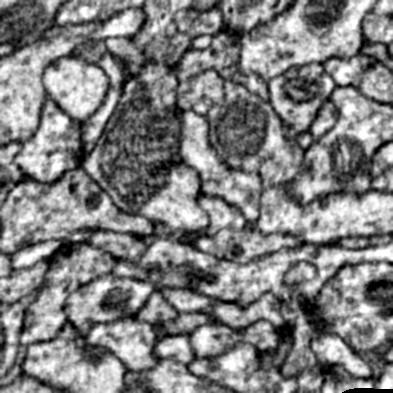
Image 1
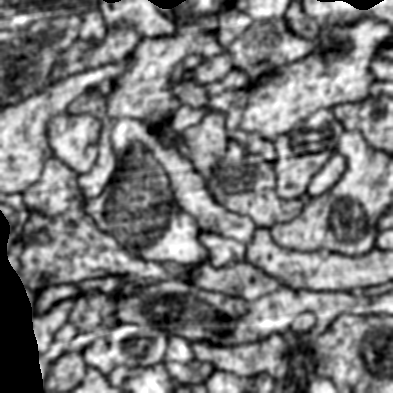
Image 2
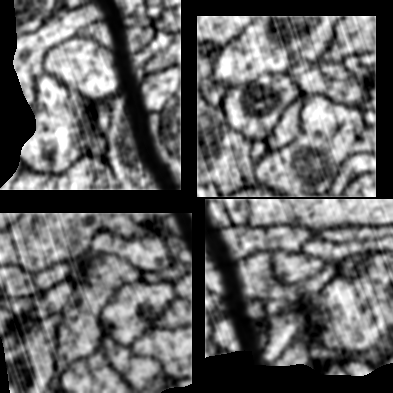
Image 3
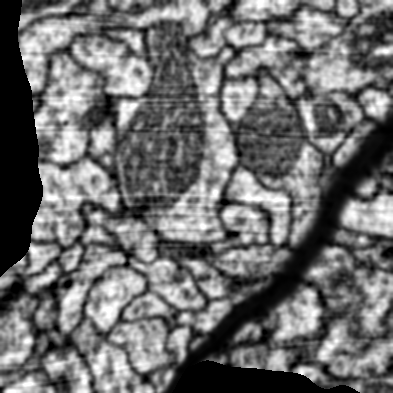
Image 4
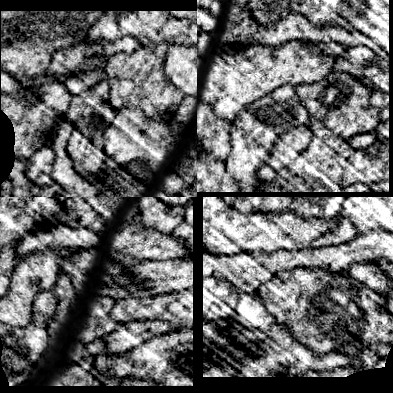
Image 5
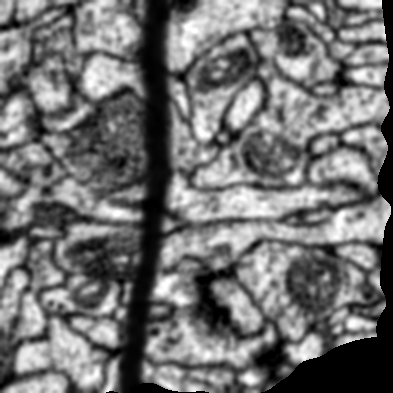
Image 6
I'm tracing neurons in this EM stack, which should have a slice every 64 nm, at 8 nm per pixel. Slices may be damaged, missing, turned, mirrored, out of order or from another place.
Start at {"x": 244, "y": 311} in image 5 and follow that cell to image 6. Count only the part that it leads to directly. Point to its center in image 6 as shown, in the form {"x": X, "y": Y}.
{"x": 225, "y": 293}

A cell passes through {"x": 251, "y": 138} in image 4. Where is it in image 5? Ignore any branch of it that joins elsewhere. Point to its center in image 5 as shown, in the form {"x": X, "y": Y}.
{"x": 207, "y": 180}

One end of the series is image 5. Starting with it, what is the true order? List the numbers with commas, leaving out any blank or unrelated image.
5, 6, 2, 1, 3, 4

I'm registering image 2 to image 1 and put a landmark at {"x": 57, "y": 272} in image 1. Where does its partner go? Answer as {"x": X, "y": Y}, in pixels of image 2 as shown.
{"x": 77, "y": 320}

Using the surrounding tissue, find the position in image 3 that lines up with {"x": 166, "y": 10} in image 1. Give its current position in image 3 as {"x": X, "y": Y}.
{"x": 125, "y": 4}

